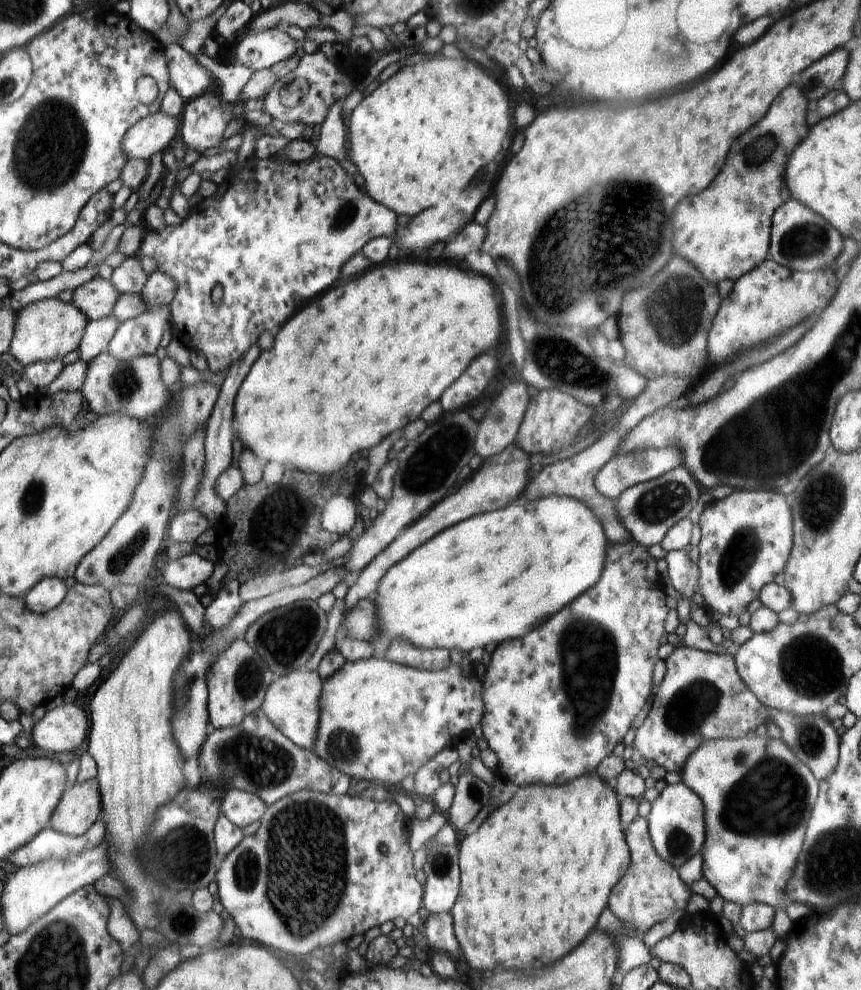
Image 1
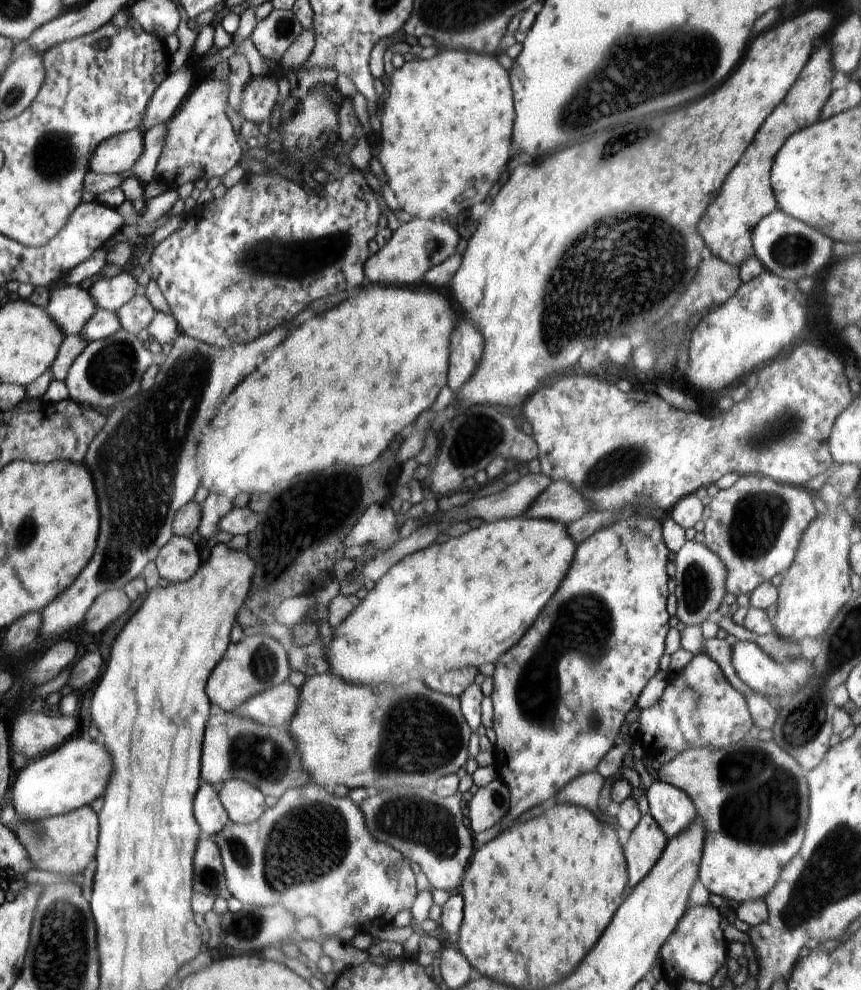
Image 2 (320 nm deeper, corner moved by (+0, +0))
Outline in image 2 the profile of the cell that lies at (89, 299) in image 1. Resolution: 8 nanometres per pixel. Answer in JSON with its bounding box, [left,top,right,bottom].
[44,283,98,336]

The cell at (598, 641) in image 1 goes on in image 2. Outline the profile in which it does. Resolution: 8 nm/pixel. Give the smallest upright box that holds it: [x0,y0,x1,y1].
[490,513,672,831]

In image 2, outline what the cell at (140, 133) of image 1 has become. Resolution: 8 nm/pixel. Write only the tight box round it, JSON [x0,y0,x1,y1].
[90,128,144,175]

